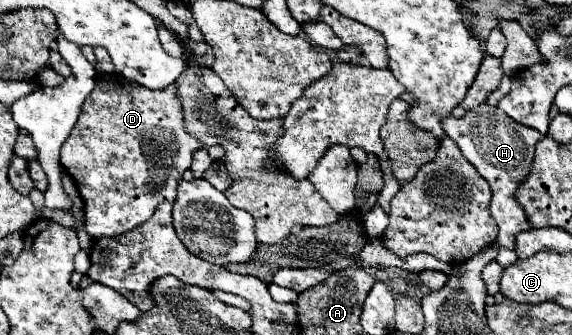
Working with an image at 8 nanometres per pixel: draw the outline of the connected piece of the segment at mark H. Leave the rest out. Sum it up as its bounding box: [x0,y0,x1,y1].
[440,103,542,249]

